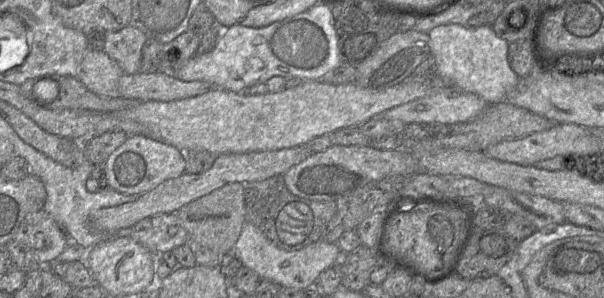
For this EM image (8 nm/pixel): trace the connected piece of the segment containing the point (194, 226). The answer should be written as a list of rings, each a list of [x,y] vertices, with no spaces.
[[[230,183],[180,208],[176,214],[189,242],[208,247],[220,254],[232,251],[245,223],[243,183]]]

